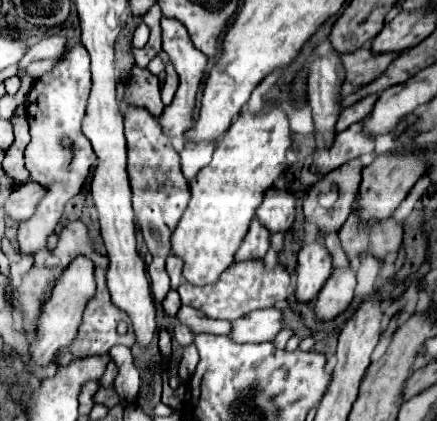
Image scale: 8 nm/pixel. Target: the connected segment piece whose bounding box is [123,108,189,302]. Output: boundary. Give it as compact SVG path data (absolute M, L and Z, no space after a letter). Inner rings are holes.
M123 108L125 118L125 138L127 138L127 154L129 154L129 180L133 190L133 210L137 224L143 232L147 248L153 256L149 264L151 292L155 302L163 302L169 292L169 276L165 272L165 258L171 252L171 234L183 216L189 202L189 182L183 178L179 168L179 154L169 142L169 138L161 132L157 118L153 118L147 110L141 108Z

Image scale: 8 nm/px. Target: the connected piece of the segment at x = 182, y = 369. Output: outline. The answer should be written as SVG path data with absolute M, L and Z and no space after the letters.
M192 343L187 346L182 356L183 358L178 366L178 377L182 381L187 381L194 373L200 360L195 344Z

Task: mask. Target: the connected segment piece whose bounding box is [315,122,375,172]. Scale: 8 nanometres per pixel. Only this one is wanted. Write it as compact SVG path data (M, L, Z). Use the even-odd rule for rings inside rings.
M357 122L347 130L339 132L331 148L321 148L315 152L315 158L317 158L315 166L319 172L329 172L353 158L371 156L373 148L375 148L373 138L367 136L367 132L363 130L363 124Z

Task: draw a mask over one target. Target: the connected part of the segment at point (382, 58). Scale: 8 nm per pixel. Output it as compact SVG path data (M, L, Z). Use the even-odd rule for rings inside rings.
M361 48L353 54L339 54L341 64L345 66L345 82L341 86L341 96L353 94L357 88L369 84L377 76L383 74L383 70L391 64L393 58L399 54L373 54L369 48Z

